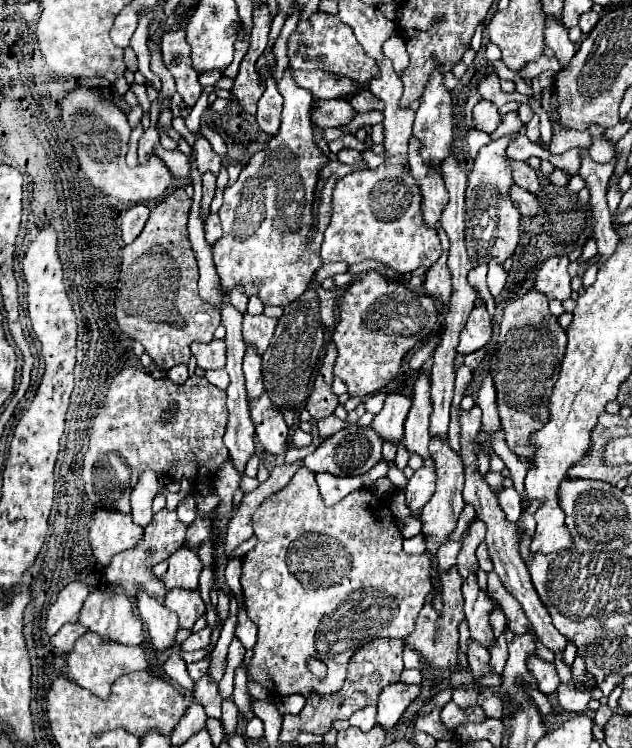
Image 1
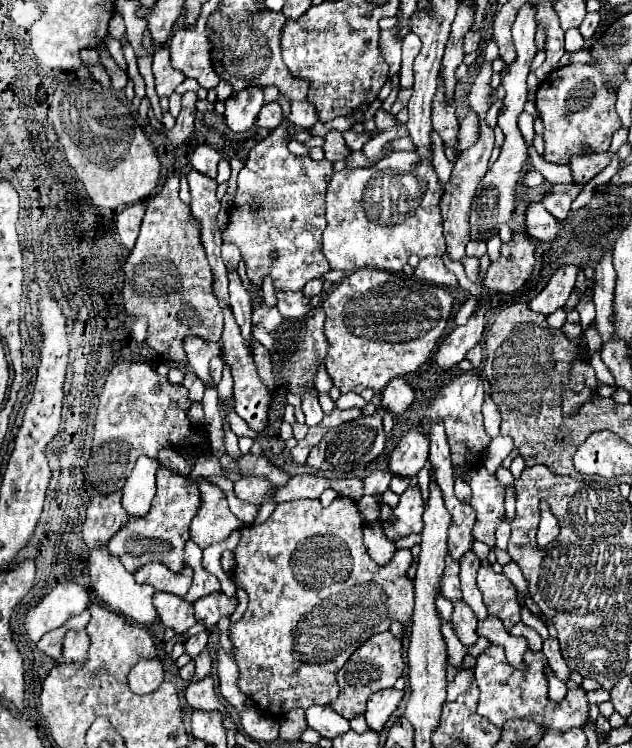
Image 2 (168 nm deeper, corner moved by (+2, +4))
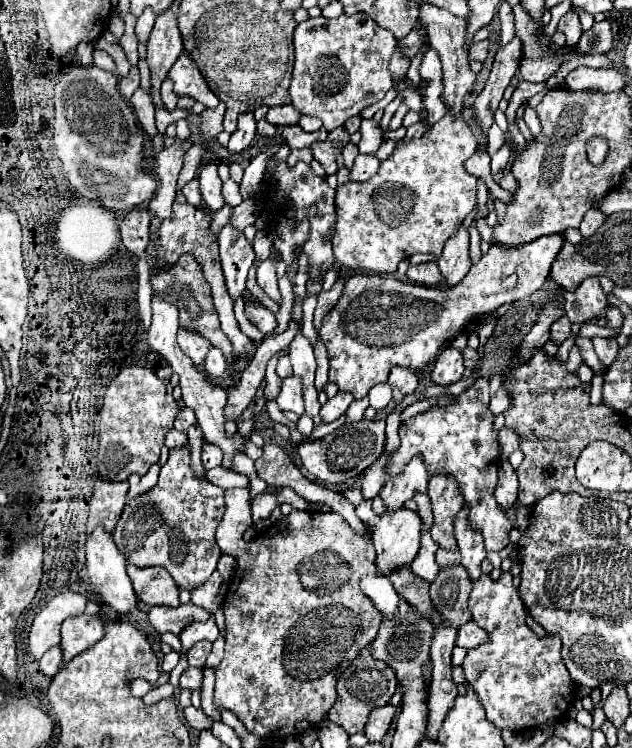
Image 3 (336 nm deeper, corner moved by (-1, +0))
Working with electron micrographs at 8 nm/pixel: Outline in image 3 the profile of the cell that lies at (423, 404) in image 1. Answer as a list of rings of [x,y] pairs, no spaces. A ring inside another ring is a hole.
[[[413,456],[407,468],[403,468],[401,474],[391,478],[383,486],[379,496],[383,498],[387,510],[395,510],[401,508],[409,498],[413,498],[415,492],[425,492],[427,480],[429,480],[429,472],[425,468],[425,462],[421,460],[421,456]]]

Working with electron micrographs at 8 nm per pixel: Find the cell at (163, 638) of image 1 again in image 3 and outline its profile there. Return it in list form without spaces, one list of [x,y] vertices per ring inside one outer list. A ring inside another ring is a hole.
[[[95,528],[93,534],[87,538],[87,546],[85,546],[85,556],[87,556],[87,574],[89,580],[95,588],[95,592],[101,596],[105,604],[115,608],[115,612],[119,614],[129,614],[139,606],[139,598],[133,590],[133,584],[125,572],[125,556],[117,550],[115,542],[111,540],[111,534],[105,532],[105,528]]]

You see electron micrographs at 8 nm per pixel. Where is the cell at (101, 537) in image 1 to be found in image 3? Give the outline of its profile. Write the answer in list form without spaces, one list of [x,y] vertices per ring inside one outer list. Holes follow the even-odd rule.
[[[95,480],[95,486],[91,486],[91,504],[87,504],[87,536],[99,524],[105,526],[109,534],[113,534],[113,528],[119,522],[119,516],[125,506],[128,489],[128,482]]]

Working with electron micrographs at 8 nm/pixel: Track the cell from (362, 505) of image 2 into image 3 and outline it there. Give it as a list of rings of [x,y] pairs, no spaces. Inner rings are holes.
[[[363,500],[357,508],[355,508],[357,516],[369,524],[373,528],[373,546],[377,552],[377,568],[379,574],[385,576],[387,572],[391,572],[391,568],[399,568],[399,564],[409,564],[413,562],[413,558],[419,552],[419,544],[421,544],[421,530],[423,530],[423,522],[421,516],[415,510],[409,508],[399,508],[395,512],[385,510],[381,516],[373,512],[371,500]]]

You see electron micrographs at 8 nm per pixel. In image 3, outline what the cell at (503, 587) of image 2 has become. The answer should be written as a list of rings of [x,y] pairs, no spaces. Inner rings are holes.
[[[503,572],[499,580],[493,580],[489,574],[481,574],[473,584],[469,608],[473,620],[491,636],[487,644],[471,648],[463,662],[465,678],[479,694],[487,720],[501,730],[509,728],[513,732],[521,732],[541,726],[547,720],[561,718],[571,704],[573,686],[561,658],[561,640],[555,634],[539,638],[525,624],[525,608],[517,588],[513,586],[511,572]]]

